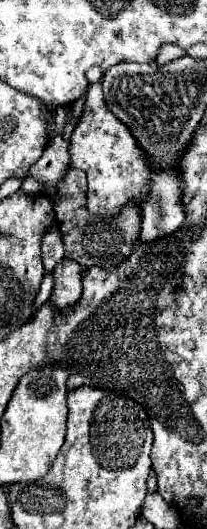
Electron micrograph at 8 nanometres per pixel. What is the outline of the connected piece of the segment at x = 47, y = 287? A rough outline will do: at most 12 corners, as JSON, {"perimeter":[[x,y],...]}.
{"perimeter":[[51,274],[43,278],[35,300],[33,312],[41,308],[41,304],[49,300],[53,292]]}

